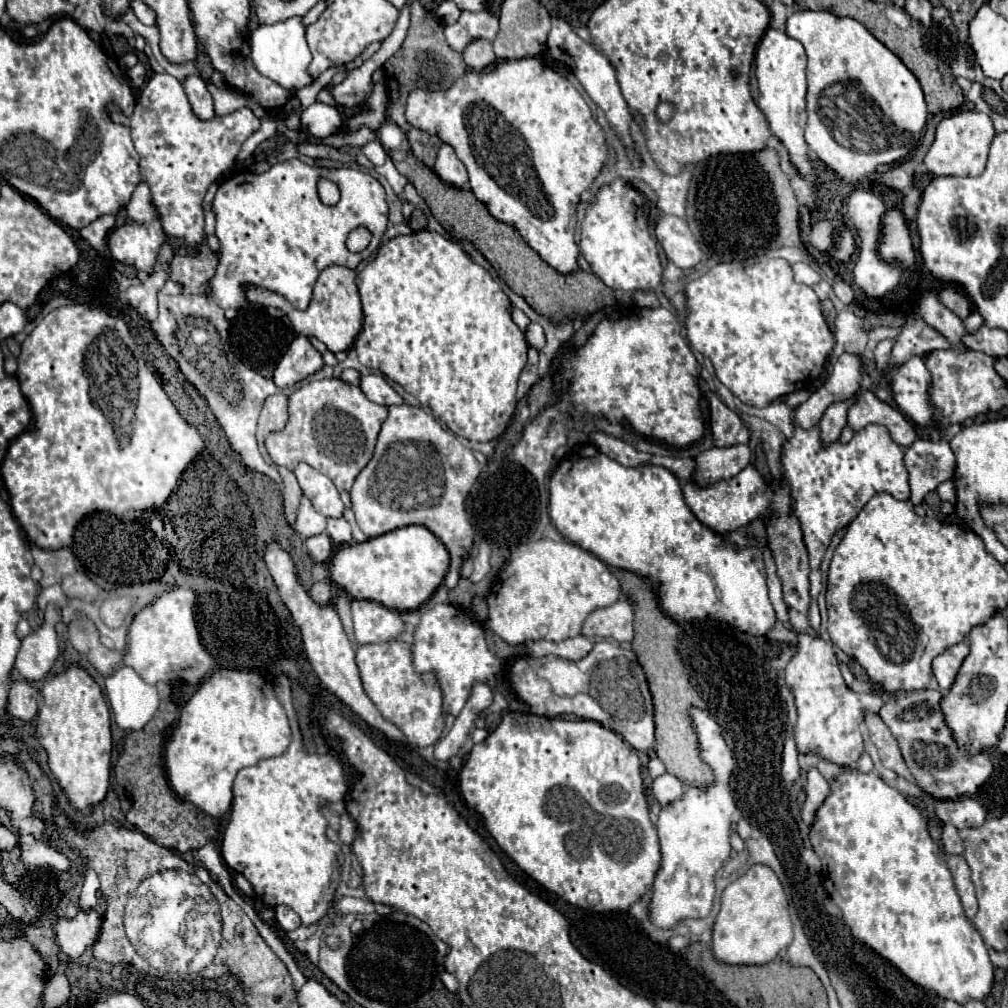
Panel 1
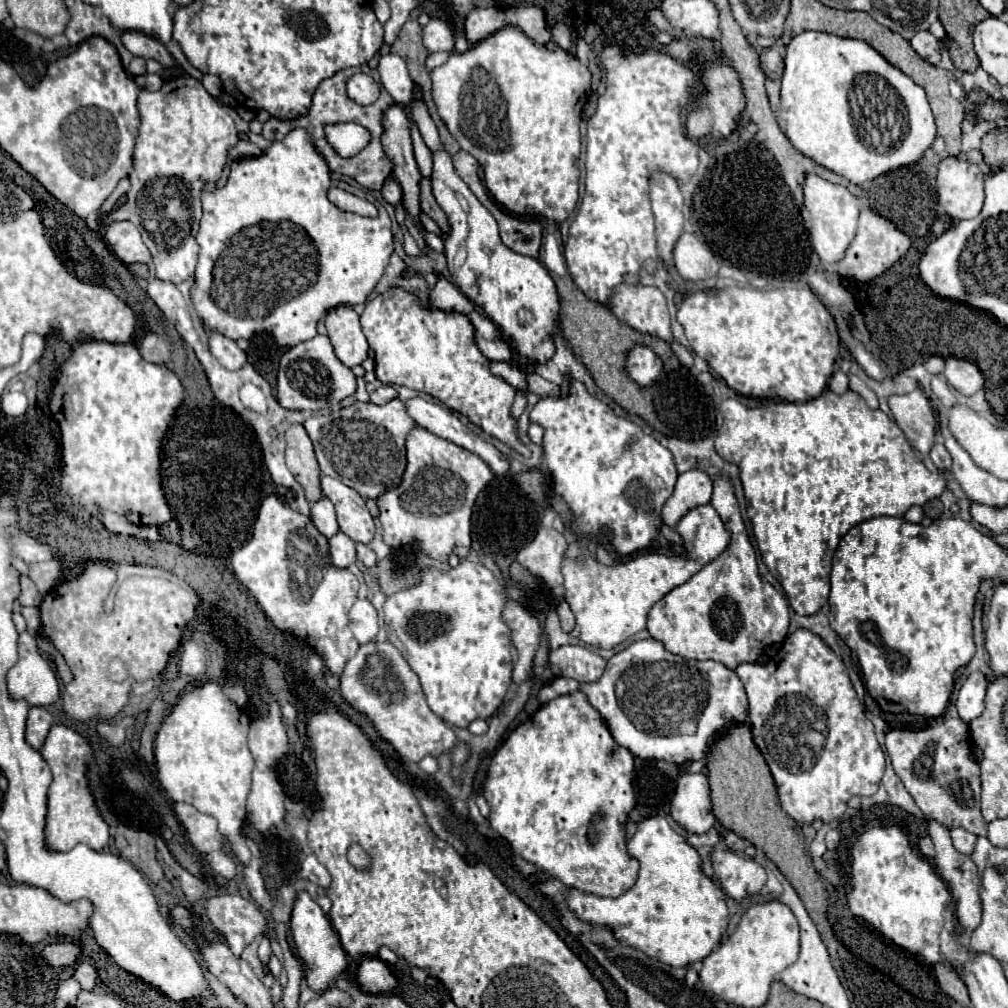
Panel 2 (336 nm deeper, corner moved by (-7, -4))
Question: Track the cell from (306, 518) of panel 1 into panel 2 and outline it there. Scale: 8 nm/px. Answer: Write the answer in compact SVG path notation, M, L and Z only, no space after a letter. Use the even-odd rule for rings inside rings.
M322 497L320 501L316 501L312 507L312 523L316 525L316 529L324 535L324 537L332 537L338 533L338 523L336 523L336 513L334 513L334 505L330 503L328 497Z

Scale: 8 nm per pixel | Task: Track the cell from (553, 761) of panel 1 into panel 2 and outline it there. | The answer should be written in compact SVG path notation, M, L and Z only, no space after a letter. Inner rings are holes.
M574 693L574 695L562 695L562 697L556 697L552 701L548 701L546 705L542 705L538 709L538 713L528 719L526 723L522 723L516 731L512 731L508 735L508 739L498 747L496 755L492 757L490 765L488 765L488 773L486 773L486 781L484 781L484 797L490 805L490 825L492 829L504 837L514 853L518 857L522 857L524 861L540 867L542 871L546 871L548 875L560 879L564 885L572 887L572 889L578 889L582 893L592 893L592 895L600 895L600 897L618 897L618 895L624 895L638 879L638 859L634 859L630 853L628 853L628 839L626 839L626 821L628 821L628 813L634 809L636 805L636 793L634 793L634 785L632 785L632 779L634 779L634 757L628 749L620 747L614 737L610 735L606 723L602 721L602 717L598 715L598 711L594 711L590 707L590 703L586 701L586 695L582 693Z

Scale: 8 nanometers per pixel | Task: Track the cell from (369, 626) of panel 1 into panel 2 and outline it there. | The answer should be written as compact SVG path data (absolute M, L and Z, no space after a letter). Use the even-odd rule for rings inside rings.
M356 599L356 603L352 605L352 609L350 609L350 629L352 629L352 633L354 633L354 637L360 645L376 639L378 613L368 599Z

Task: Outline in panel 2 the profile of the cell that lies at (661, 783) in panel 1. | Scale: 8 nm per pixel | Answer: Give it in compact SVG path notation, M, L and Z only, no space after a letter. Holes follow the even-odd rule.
M702 773L696 775L682 775L678 779L676 793L672 797L672 817L676 823L680 823L686 831L692 833L706 833L716 817L710 809L710 795L708 795L708 781Z

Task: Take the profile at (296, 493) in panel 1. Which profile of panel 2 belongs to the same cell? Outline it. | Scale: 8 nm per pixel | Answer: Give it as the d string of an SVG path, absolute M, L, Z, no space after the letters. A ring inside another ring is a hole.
M294 423L286 429L284 439L286 439L286 465L290 467L294 479L302 485L308 503L318 501L322 497L320 469L306 429Z

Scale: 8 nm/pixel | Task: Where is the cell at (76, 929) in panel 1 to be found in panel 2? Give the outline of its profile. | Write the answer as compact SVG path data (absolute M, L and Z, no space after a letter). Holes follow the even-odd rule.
M78 961L78 965L76 965L76 971L74 971L74 975L72 975L78 983L80 983L80 987L84 989L84 991L92 991L92 987L94 987L94 983L96 983L96 977L98 977L98 973L96 973L96 969L88 963L88 961Z

